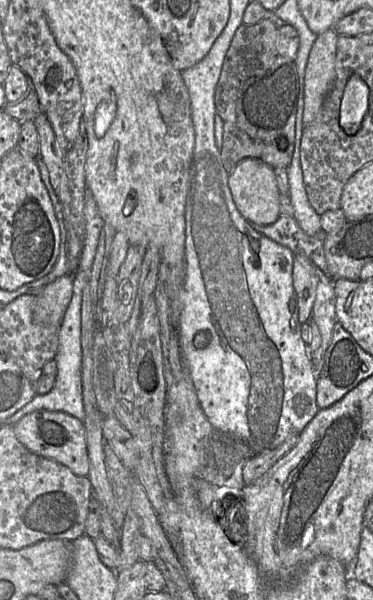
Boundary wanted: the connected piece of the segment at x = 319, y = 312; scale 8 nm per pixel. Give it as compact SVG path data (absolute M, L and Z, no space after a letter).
M316 266L318 283L311 319L317 324L321 334L321 348L326 351L336 323L334 280Z

